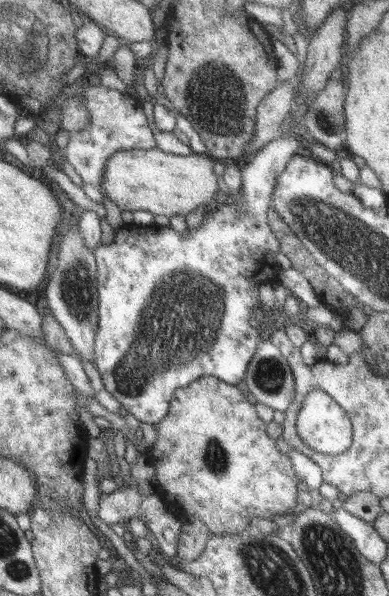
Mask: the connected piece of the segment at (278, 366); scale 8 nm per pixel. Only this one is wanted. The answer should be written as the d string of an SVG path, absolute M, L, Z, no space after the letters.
M264 337L260 342L254 357L250 360L241 387L246 393L252 394L257 403L264 403L273 411L285 412L295 398L295 381L288 360L282 355L270 339Z

